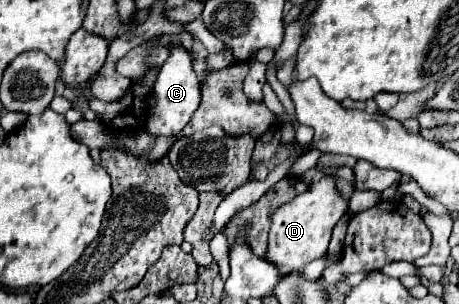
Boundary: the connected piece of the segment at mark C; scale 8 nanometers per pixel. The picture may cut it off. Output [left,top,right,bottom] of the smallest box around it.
[145,45,201,137]

